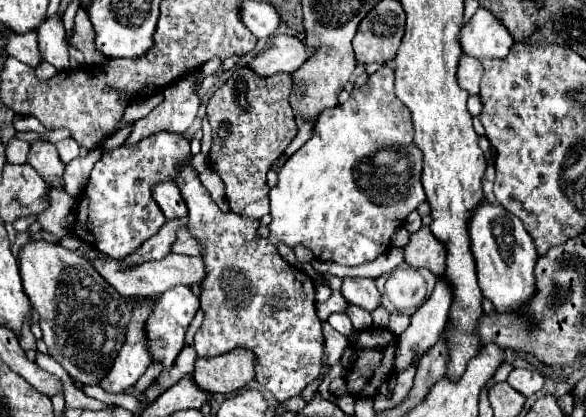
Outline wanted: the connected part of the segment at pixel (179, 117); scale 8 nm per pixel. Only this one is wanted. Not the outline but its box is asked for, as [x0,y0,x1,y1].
[125,74,199,146]

